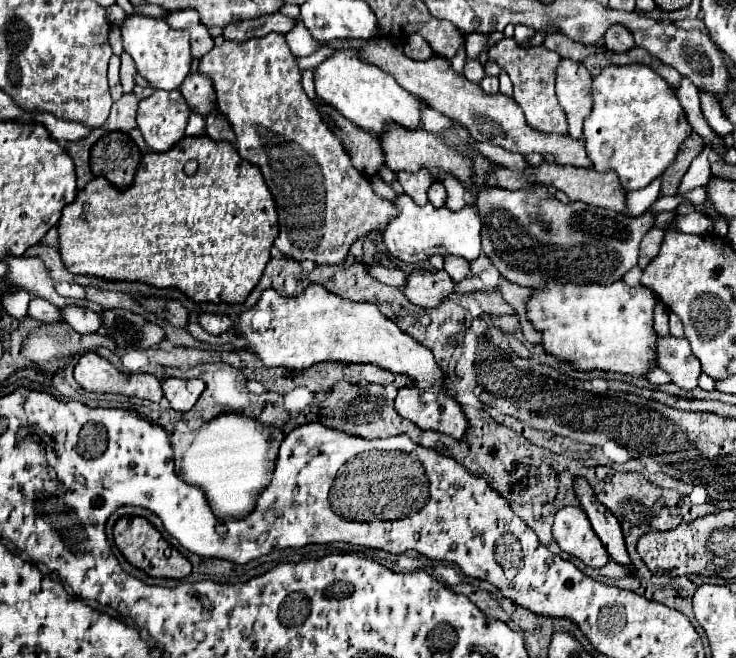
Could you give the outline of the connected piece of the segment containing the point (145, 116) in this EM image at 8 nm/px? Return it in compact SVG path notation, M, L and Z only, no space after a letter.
M155 90L139 102L137 128L153 152L165 152L185 136L189 106L179 90Z

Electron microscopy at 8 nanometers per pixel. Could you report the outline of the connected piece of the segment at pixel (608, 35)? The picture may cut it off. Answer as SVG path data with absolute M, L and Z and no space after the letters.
M613 24L613 26L609 26L609 30L603 36L603 44L611 52L627 52L635 46L635 40L633 40L633 34L629 30L625 30L625 26Z

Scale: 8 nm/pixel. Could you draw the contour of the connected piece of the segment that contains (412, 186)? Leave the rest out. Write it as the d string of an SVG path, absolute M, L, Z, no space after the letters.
M401 170L397 174L397 180L403 186L405 194L409 194L417 204L421 204L421 206L427 204L427 190L429 190L429 186L433 182L433 178L431 178L429 172L417 170L417 174L409 174L409 172Z

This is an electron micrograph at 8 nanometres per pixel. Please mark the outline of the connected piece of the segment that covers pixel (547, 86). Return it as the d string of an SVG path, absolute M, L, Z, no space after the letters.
M503 38L489 48L487 60L499 64L499 68L509 74L513 82L513 100L523 108L527 124L531 128L545 134L551 134L551 132L567 134L565 112L559 106L555 96L555 76L557 76L557 66L561 62L561 56L557 52L551 52L545 46L523 48L515 42L515 38Z

